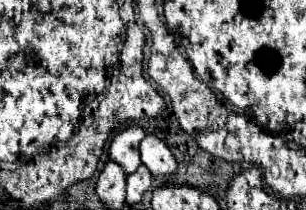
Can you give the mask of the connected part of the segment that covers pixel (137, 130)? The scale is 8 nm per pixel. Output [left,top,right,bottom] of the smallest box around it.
[110,125,146,173]

